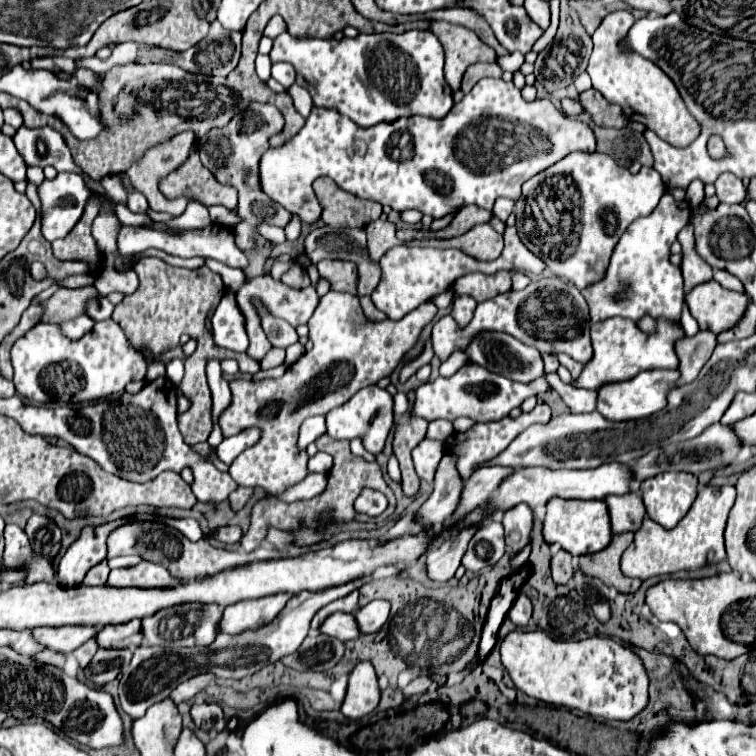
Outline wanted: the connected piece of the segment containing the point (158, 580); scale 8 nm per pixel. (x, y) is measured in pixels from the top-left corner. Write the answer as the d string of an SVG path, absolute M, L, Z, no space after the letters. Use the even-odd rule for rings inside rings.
M120 556L110 558L108 566L118 568L110 572L108 584L118 588L138 586L138 588L162 588L162 586L176 586L178 580L168 574L168 570L160 568L160 564L154 562L140 562L140 556ZM136 564L136 566L134 566ZM132 566L132 568L128 568Z

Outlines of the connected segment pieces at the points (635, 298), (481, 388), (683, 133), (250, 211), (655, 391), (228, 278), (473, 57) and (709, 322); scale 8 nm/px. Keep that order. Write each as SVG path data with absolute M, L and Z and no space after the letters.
M664 194L656 210L636 220L622 234L620 242L612 252L612 260L602 282L596 282L582 290L582 296L590 308L590 320L602 322L612 316L622 316L630 320L640 320L644 314L652 318L670 318L678 320L684 300L682 290L682 272L678 266L670 264L670 246L676 240L678 232L690 222L690 204L676 202L672 194Z
M466 364L462 366L452 378L436 378L430 380L426 384L422 384L416 390L416 398L414 398L414 406L412 406L412 416L416 418L424 418L424 420L436 420L436 418L444 418L454 422L456 418L468 416L476 422L492 422L492 420L500 420L504 416L510 414L512 408L520 406L528 396L536 396L540 392L546 392L550 386L546 382L546 378L538 378L534 382L512 382L500 374L488 372L484 366L478 364Z
M620 10L608 14L598 26L598 30L594 32L592 36L594 50L586 70L592 78L592 86L600 90L608 102L622 106L622 112L624 114L628 112L626 116L642 122L648 130L656 132L662 140L670 142L672 146L688 146L700 134L700 126L694 120L694 116L688 112L674 82L654 62L638 54L622 54L620 42L628 34L632 24L634 24L634 16L626 10Z
M250 104L248 110L244 114L236 114L228 126L224 128L214 128L212 132L208 132L204 138L200 138L196 142L196 150L200 152L200 158L204 162L204 166L216 176L216 180L220 180L220 184L224 186L232 186L238 190L238 216L240 216L240 224L234 228L234 236L236 236L236 246L244 252L252 252L258 250L256 246L256 238L260 236L256 226L258 224L272 224L278 226L278 218L286 218L286 210L284 208L276 208L276 202L270 200L268 196L264 196L262 188L260 188L260 156L264 156L264 152L270 148L270 138L274 134L278 134L284 128L284 116L280 114L280 110L276 110L272 104Z
M646 370L640 372L636 378L618 382L618 384L606 384L598 390L598 412L606 416L608 420L620 422L620 420L640 420L644 416L652 416L652 412L660 412L664 404L668 404L666 396L676 386L680 378L678 370Z
M210 258L205 259L205 265L222 277L226 289L230 292L235 293L246 282L246 277L240 269L231 268Z
M432 22L430 30L436 34L446 54L446 82L456 92L460 90L462 76L468 66L476 62L496 62L496 52L486 46L472 30L464 26L454 26L448 22Z
M714 280L698 284L686 296L686 302L690 314L698 320L700 330L710 330L714 334L734 328L744 318L750 304L746 294L726 290Z

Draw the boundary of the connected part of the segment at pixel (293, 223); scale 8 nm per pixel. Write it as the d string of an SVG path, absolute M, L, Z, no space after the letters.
M292 216L292 220L288 222L288 226L284 228L286 230L286 238L292 242L292 240L298 240L300 232L302 232L302 220L298 216Z

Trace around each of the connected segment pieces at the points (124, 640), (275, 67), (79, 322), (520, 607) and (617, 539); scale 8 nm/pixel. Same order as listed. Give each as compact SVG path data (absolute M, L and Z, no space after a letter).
M130 620L126 624L104 626L96 634L98 648L128 648L130 644L142 642L140 620Z
M274 62L272 64L272 78L278 80L286 90L294 84L294 78L296 78L296 70L292 64L288 62Z
M80 316L80 318L76 318L76 320L70 320L70 322L64 322L64 324L60 324L60 328L62 328L62 332L66 334L66 336L70 336L70 338L82 338L86 332L90 332L92 328L94 328L94 320L90 318L90 316Z
M518 592L510 612L508 612L508 618L516 624L516 626L528 626L530 618L532 618L532 602L530 598L524 594L524 592Z
M632 532L618 534L612 538L608 548L604 548L596 554L580 556L578 558L580 570L586 572L586 576L602 580L606 586L614 586L618 592L626 592L626 594L636 592L642 582L636 578L628 578L620 572L620 558L622 558L624 550L632 544L632 538L634 538Z

